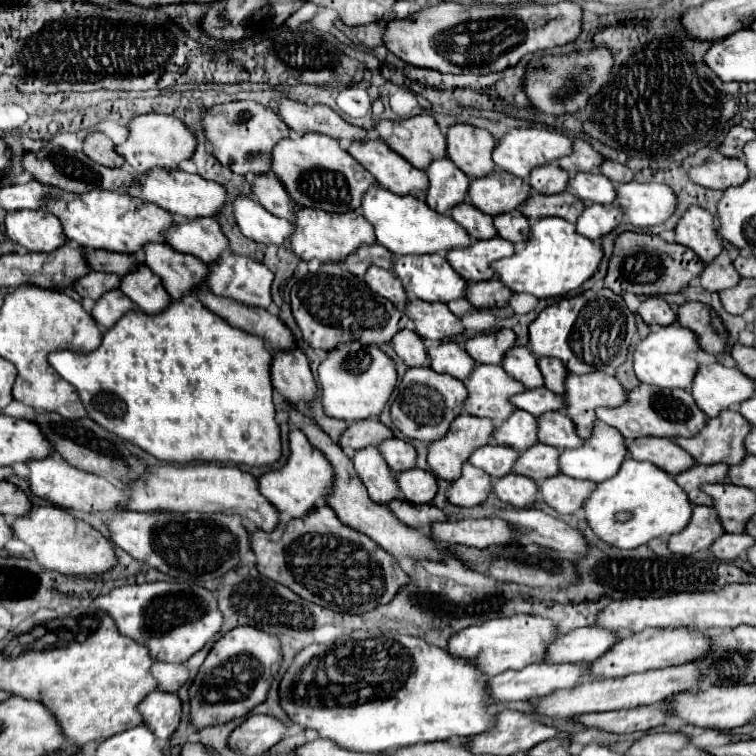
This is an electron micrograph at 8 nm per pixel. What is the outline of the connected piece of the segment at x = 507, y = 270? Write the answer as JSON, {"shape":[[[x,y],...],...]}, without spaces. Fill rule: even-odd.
{"shape":[[[544,217],[532,223],[530,239],[522,251],[516,251],[512,257],[492,263],[492,267],[496,271],[496,277],[502,279],[502,283],[514,293],[530,293],[538,299],[548,299],[562,297],[586,283],[598,271],[602,257],[602,245],[598,241],[582,237],[576,231],[576,225],[558,217]]]}

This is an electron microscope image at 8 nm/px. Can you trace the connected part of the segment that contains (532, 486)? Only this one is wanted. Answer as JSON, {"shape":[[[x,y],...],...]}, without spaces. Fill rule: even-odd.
{"shape":[[[510,473],[494,481],[494,493],[504,503],[514,505],[516,509],[524,509],[524,507],[532,507],[538,501],[538,483],[532,481],[530,477]]]}

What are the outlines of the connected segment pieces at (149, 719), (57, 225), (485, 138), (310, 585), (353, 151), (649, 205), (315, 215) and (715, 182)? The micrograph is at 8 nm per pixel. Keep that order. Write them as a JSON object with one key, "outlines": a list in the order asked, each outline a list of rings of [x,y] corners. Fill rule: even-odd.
{"outlines":[[[[152,691],[146,699],[142,699],[142,703],[138,703],[138,713],[146,727],[150,727],[158,739],[166,741],[180,723],[182,701],[174,693]]],[[[46,209],[12,211],[6,215],[6,235],[28,251],[54,251],[66,243],[62,223]]],[[[454,125],[448,135],[448,157],[462,169],[468,177],[486,177],[494,169],[492,151],[496,139],[486,129],[476,129],[472,125]]],[[[328,505],[318,507],[316,511],[310,511],[308,515],[300,519],[280,523],[276,531],[272,533],[254,531],[252,551],[258,559],[258,571],[262,575],[266,575],[268,579],[274,579],[276,583],[286,585],[302,599],[312,601],[320,607],[328,607],[338,613],[358,615],[358,613],[372,611],[378,605],[390,603],[394,595],[400,591],[400,587],[410,583],[410,577],[404,573],[404,569],[398,565],[398,561],[390,553],[386,553],[380,545],[376,545],[364,533],[358,533],[352,527],[344,525]]],[[[384,141],[352,143],[348,153],[374,175],[374,179],[388,191],[398,195],[414,195],[426,199],[426,173],[412,167],[404,157],[392,151]]],[[[622,183],[616,185],[616,205],[626,209],[626,219],[636,227],[654,227],[672,217],[676,209],[676,195],[662,183]]],[[[300,209],[296,213],[294,233],[288,241],[288,247],[304,261],[318,259],[320,263],[328,263],[328,261],[338,263],[338,259],[344,259],[346,255],[350,255],[350,251],[356,251],[362,243],[376,243],[374,227],[370,227],[370,223],[366,223],[362,213],[350,211],[350,213],[330,215],[322,209],[318,209],[318,211]]],[[[730,157],[708,161],[690,169],[690,179],[708,189],[736,187],[742,185],[748,177],[750,171],[746,171],[746,163],[742,163],[742,159],[730,159]]]]}

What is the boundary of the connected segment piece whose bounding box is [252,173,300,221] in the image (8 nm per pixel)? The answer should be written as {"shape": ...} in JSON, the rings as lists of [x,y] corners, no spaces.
{"shape":[[[274,173],[256,175],[252,189],[254,189],[256,201],[264,209],[268,209],[276,217],[294,221],[294,211],[298,211],[300,207],[290,199],[290,195],[286,195],[286,187],[278,183],[278,177]]]}

